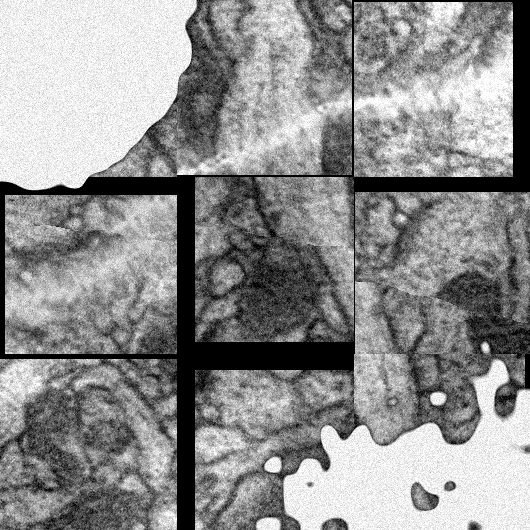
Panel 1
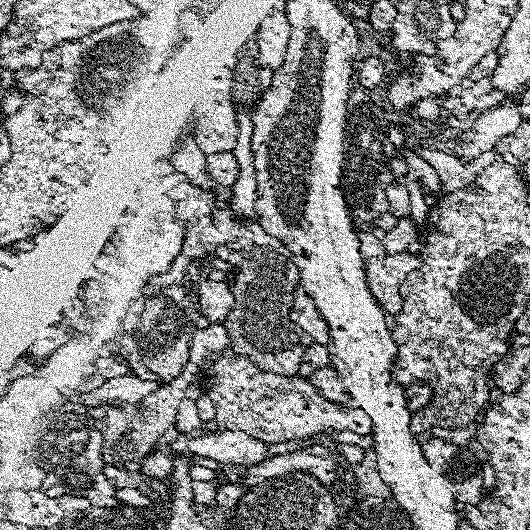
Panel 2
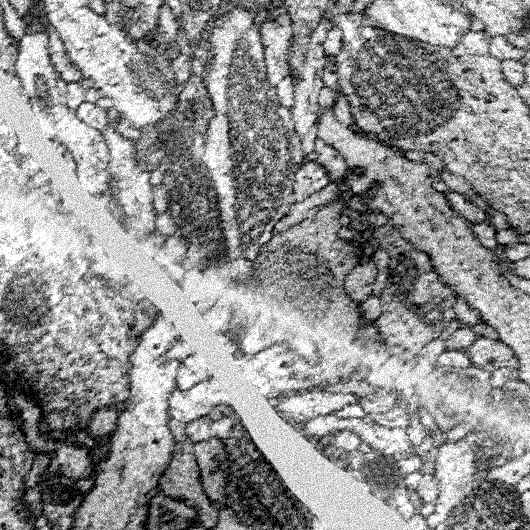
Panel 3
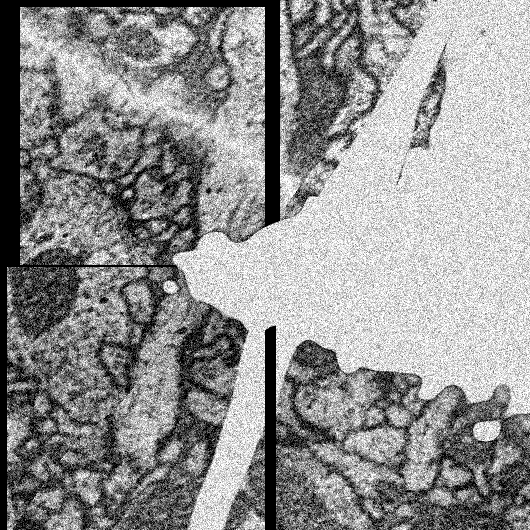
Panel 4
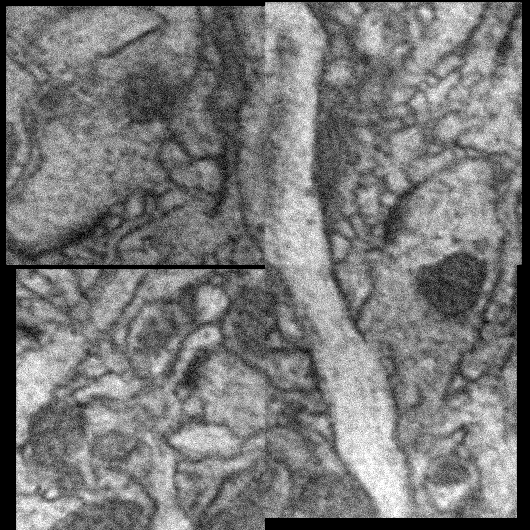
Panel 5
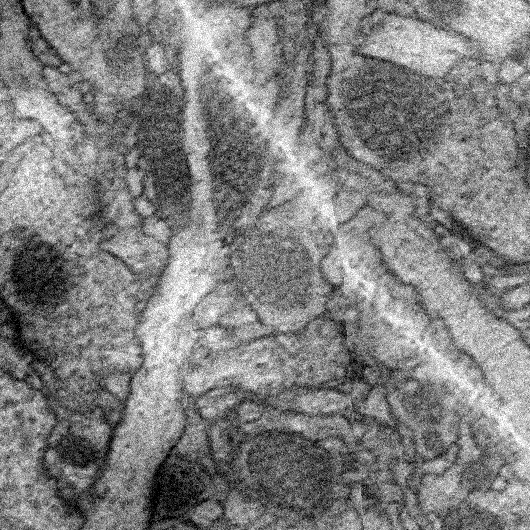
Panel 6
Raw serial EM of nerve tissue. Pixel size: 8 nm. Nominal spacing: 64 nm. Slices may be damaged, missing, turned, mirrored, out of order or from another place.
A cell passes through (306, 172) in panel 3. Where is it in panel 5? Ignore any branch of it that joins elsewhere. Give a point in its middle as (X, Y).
(203, 174)

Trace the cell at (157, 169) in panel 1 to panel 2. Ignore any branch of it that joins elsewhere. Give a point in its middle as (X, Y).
(189, 159)

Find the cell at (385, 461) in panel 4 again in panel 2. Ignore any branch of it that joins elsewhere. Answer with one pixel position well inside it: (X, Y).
(228, 447)

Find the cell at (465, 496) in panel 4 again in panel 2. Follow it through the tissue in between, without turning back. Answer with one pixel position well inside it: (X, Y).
(122, 479)

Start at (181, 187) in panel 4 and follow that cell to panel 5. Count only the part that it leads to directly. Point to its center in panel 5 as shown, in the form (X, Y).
(368, 199)

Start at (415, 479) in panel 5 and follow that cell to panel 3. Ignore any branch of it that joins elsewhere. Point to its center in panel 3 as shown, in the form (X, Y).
(70, 461)

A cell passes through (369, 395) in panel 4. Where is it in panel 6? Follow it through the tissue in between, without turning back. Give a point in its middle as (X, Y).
(276, 365)

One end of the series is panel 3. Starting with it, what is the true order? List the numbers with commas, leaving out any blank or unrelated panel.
3, 6, 2, 5, 1, 4

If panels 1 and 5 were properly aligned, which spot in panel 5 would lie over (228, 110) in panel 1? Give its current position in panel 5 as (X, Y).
(249, 106)

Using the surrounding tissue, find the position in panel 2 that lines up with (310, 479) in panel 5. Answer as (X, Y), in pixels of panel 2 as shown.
(354, 501)

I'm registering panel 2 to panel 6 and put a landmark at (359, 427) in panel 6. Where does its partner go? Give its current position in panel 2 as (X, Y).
(206, 442)

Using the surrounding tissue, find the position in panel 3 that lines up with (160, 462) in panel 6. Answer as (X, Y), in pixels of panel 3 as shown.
(149, 492)

